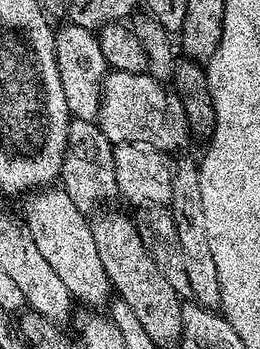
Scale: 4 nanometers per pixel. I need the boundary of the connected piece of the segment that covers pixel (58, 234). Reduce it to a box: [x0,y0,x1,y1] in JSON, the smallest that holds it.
[23,185,111,309]

